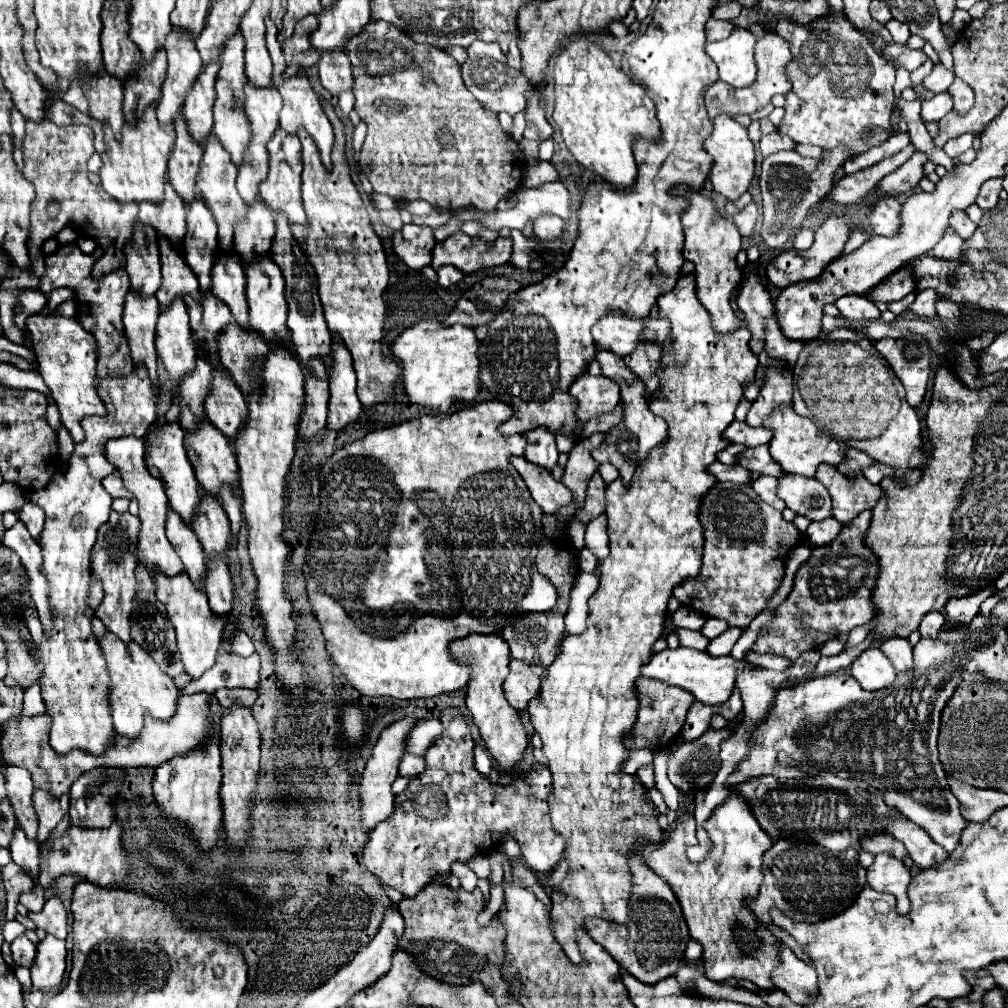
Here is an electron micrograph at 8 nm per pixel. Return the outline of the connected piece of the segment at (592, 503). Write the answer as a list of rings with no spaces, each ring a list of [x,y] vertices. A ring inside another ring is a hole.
[[[595,472],[588,482],[584,506],[582,510],[577,512],[576,518],[587,525],[590,519],[596,518],[605,512],[605,506],[605,482],[603,482],[601,474]]]

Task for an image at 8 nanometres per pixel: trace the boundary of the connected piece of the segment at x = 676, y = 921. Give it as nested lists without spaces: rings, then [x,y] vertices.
[[[633,854],[629,858],[629,870],[633,872],[633,890],[629,898],[629,922],[617,924],[603,918],[585,920],[585,928],[595,942],[599,942],[621,968],[629,970],[637,980],[645,984],[655,984],[667,976],[673,976],[683,962],[685,948],[689,942],[687,922],[683,918],[677,896],[671,886],[659,878],[651,868]]]

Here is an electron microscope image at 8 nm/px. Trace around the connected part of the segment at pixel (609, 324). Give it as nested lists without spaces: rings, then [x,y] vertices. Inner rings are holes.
[[[611,312],[593,326],[593,338],[599,346],[605,346],[619,356],[627,356],[641,340],[641,324],[621,312]]]

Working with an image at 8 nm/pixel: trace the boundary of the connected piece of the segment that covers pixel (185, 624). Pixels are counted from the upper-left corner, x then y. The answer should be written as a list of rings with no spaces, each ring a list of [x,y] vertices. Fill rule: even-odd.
[[[153,572],[153,580],[155,580],[155,596],[159,602],[165,604],[167,616],[175,626],[177,648],[185,664],[185,670],[191,674],[191,678],[199,678],[207,668],[215,664],[217,650],[223,640],[225,622],[209,608],[205,592],[193,586],[187,572],[181,572],[177,576],[165,576],[163,572]]]

